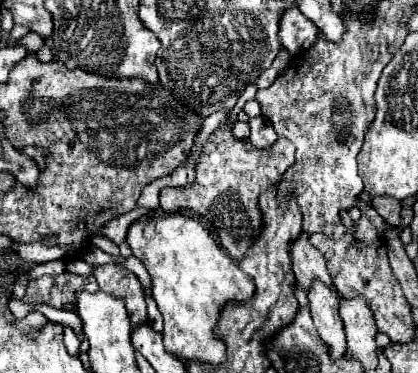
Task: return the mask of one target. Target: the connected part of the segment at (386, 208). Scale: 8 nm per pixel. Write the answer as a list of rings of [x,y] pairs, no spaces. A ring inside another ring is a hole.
[[[372,198],[372,206],[390,226],[400,226],[402,202],[398,202],[396,198]]]

